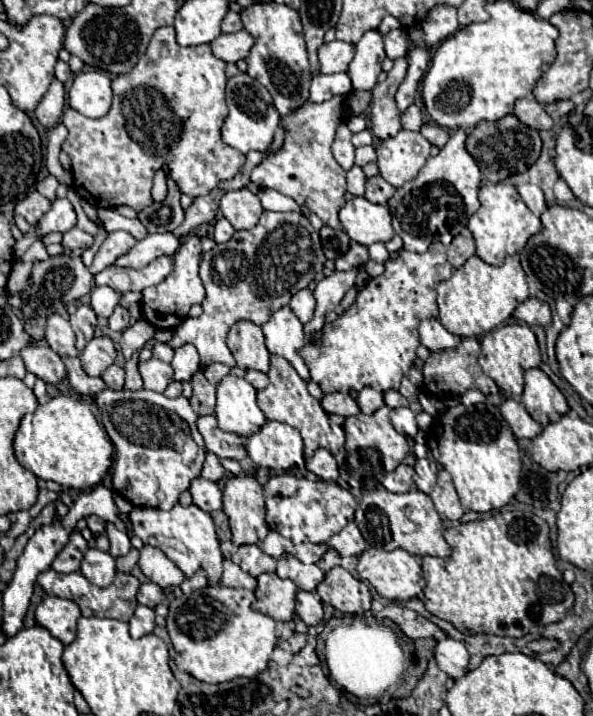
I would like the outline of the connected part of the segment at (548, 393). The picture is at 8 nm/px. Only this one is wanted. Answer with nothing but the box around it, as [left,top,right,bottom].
[521,368,569,426]

